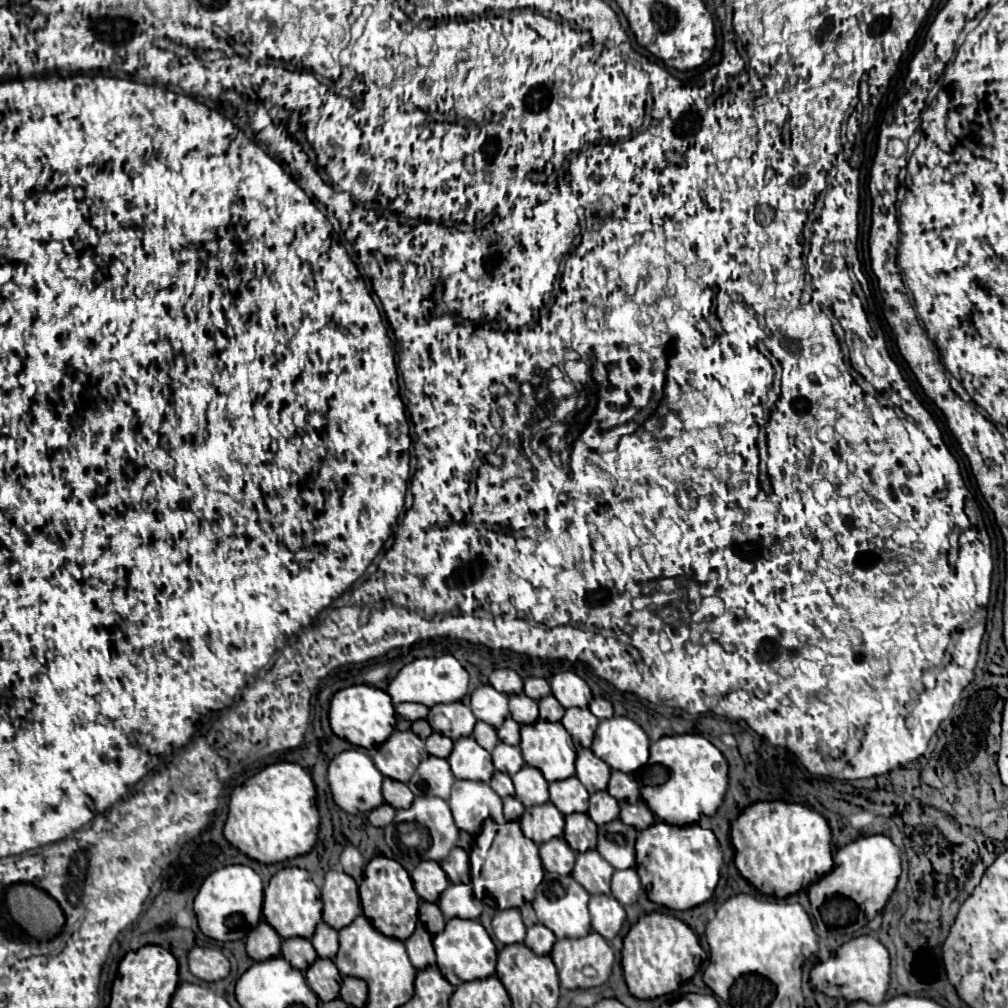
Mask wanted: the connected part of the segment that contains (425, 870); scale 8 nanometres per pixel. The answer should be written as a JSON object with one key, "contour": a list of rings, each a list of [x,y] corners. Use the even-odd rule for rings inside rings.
{"contour":[[[424,861],[418,863],[414,873],[412,873],[412,881],[414,881],[414,889],[416,893],[424,899],[424,901],[438,901],[438,897],[442,895],[442,891],[450,885],[448,875],[444,875],[442,867],[436,861]]]}

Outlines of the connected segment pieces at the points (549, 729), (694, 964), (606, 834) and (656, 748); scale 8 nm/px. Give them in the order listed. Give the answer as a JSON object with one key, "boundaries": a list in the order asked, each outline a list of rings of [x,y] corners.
{"boundaries":[[[[538,719],[536,723],[530,725],[522,725],[522,755],[526,765],[536,767],[546,781],[560,781],[560,779],[568,779],[572,777],[574,771],[574,761],[576,761],[576,745],[572,743],[572,737],[568,735],[568,731],[564,731],[562,723],[550,723],[550,721],[542,721]]],[[[646,913],[624,937],[622,969],[630,993],[638,999],[656,999],[686,983],[706,959],[696,933],[680,919],[666,913]]],[[[620,819],[598,827],[598,853],[614,867],[614,869],[628,869],[636,865],[636,843],[638,831],[634,827],[624,825]]],[[[672,735],[662,737],[650,745],[650,763],[664,765],[668,769],[668,781],[654,789],[641,788],[641,798],[650,811],[668,825],[690,825],[702,815],[714,815],[720,807],[728,787],[728,763],[724,755],[702,735]]]]}

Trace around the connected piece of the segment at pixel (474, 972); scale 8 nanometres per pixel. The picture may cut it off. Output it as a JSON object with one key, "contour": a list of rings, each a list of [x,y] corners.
{"contour":[[[450,919],[446,923],[446,929],[440,935],[434,935],[432,943],[438,957],[438,967],[454,987],[464,981],[486,979],[496,971],[496,947],[480,921]]]}

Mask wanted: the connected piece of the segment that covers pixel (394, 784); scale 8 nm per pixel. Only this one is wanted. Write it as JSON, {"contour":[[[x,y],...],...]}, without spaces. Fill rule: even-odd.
{"contour":[[[384,779],[384,785],[382,785],[382,795],[386,799],[388,805],[392,805],[394,809],[404,809],[404,807],[410,807],[412,801],[414,801],[414,793],[400,781],[394,781],[394,779]]]}

